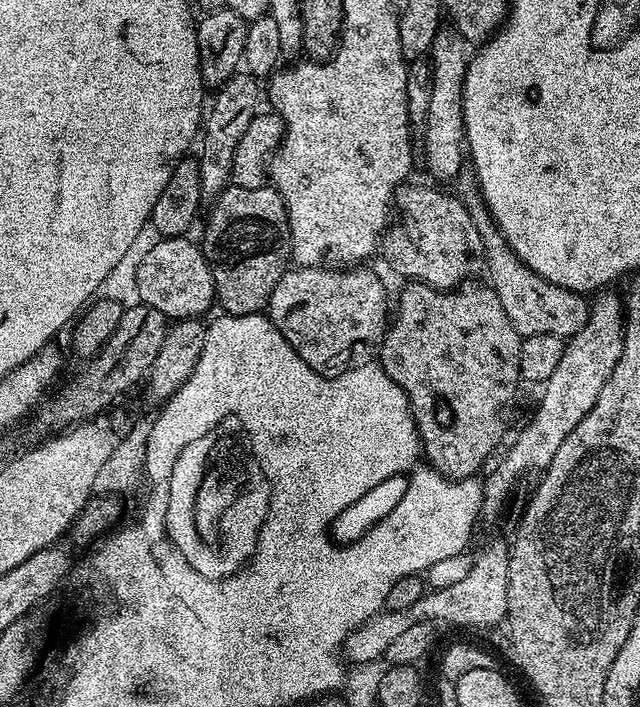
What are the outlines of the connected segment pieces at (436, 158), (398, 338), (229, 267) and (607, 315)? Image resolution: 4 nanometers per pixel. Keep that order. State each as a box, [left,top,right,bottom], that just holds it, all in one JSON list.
[[424,32,469,182],[378,282,522,480],[202,186,292,316],[483,290,624,513]]

